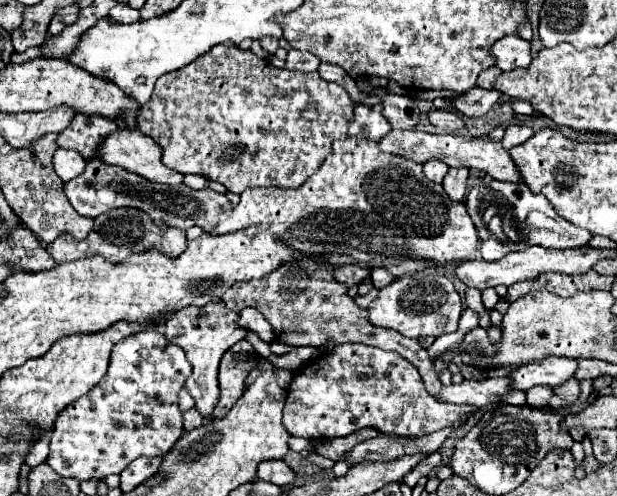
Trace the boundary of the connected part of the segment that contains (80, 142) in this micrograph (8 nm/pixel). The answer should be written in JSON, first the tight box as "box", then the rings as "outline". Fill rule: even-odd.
{"box":[58,113,118,159],"outline":[[[76,113],[72,123],[58,135],[58,145],[64,149],[76,149],[84,159],[92,159],[98,155],[104,139],[114,131],[118,131],[114,121]]]}

